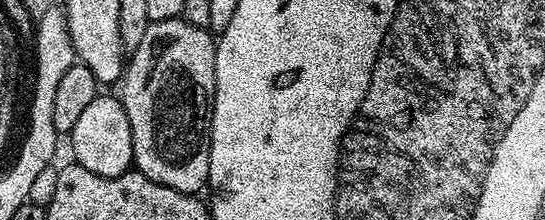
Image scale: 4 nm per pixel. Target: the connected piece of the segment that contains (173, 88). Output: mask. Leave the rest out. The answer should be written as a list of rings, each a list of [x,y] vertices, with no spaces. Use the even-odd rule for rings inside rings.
[[[181,18],[152,20],[149,30],[145,30],[145,38],[141,38],[141,46],[134,48],[126,61],[121,77],[121,99],[133,134],[133,164],[161,186],[192,194],[202,193],[202,188],[208,187],[209,109],[215,95],[216,43],[216,37],[208,29],[193,26]]]

